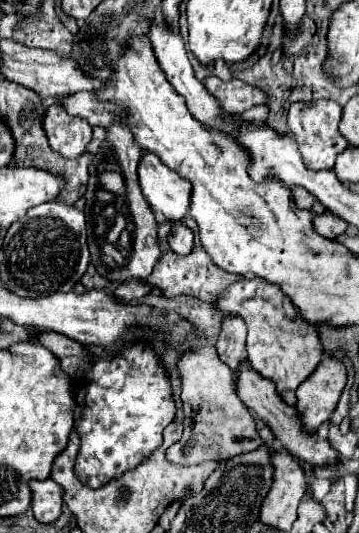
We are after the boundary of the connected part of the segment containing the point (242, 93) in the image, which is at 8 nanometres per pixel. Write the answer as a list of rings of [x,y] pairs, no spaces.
[[[207,77],[203,79],[203,85],[219,101],[219,107],[229,115],[251,109],[253,105],[267,103],[267,97],[263,91],[243,83],[241,79],[221,81],[219,77]]]

